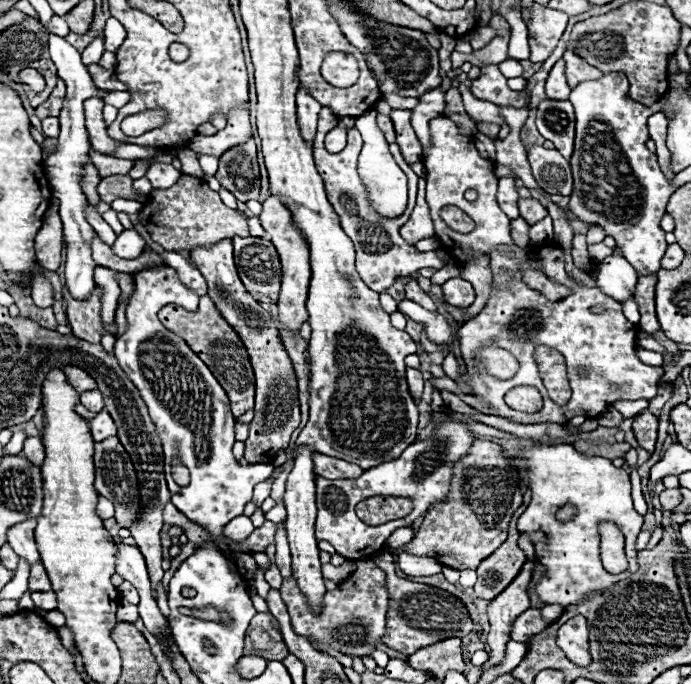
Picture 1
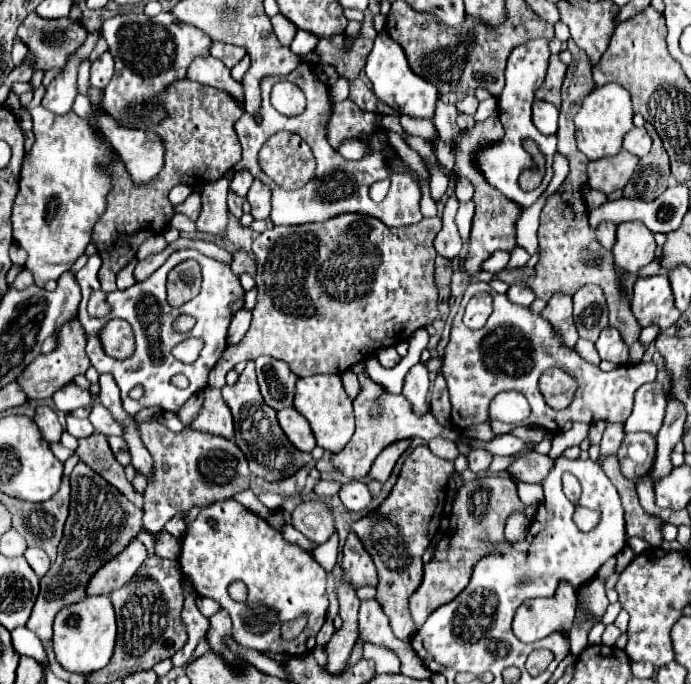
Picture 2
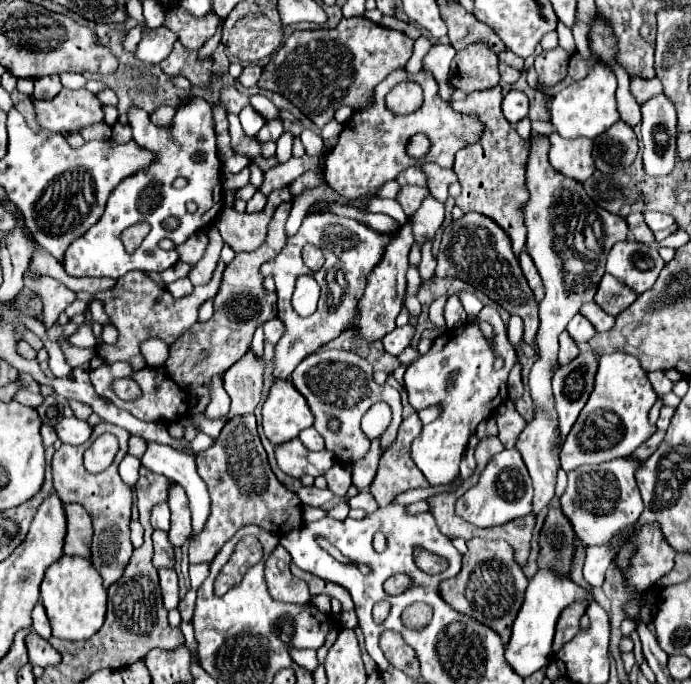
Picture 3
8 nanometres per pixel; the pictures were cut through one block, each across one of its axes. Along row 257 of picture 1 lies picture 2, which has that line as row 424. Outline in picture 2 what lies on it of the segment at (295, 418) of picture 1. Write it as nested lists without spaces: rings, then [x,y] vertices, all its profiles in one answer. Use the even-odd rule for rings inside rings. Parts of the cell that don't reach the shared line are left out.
[[[206,388],[204,390],[204,404],[190,424],[194,430],[218,434],[224,438],[234,438],[234,424],[230,408],[226,406],[222,394],[218,388]]]

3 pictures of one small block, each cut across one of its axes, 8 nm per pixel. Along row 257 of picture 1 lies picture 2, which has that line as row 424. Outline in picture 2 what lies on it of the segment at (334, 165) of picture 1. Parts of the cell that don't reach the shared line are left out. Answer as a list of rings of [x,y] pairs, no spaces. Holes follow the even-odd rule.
[[[366,374],[358,376],[360,380],[360,392],[354,398],[354,414],[356,414],[356,432],[352,436],[352,440],[346,444],[344,450],[332,454],[332,464],[338,472],[342,472],[348,478],[354,480],[362,480],[374,458],[390,444],[398,442],[398,440],[412,440],[412,438],[422,438],[422,440],[430,440],[432,436],[444,436],[448,440],[456,440],[458,438],[458,430],[454,426],[444,426],[444,434],[442,434],[442,426],[436,422],[436,418],[432,414],[418,418],[412,414],[410,404],[406,402],[404,396],[400,394],[390,394],[384,386],[376,384],[374,380],[370,380]]]

